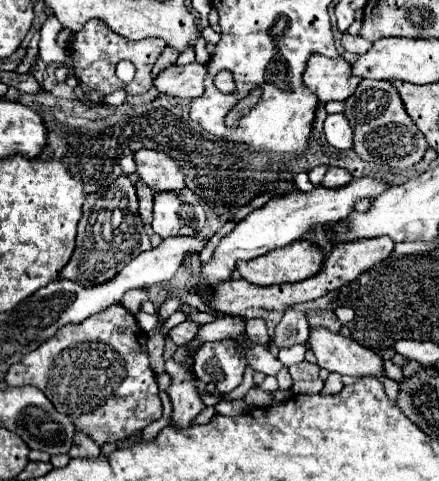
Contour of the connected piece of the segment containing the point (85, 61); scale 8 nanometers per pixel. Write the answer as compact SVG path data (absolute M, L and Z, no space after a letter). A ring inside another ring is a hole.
M88 20L84 24L84 28L78 34L74 34L74 38L68 44L68 52L70 52L72 60L76 62L76 78L86 88L96 90L100 96L106 96L106 94L120 90L120 88L126 88L128 94L144 94L146 90L150 90L152 82L154 82L152 80L152 66L164 48L166 48L166 44L160 38L146 38L140 42L130 42L128 38L112 32L100 20ZM120 60L130 60L136 68L136 74L134 74L132 82L128 82L128 84L116 76L116 64Z

